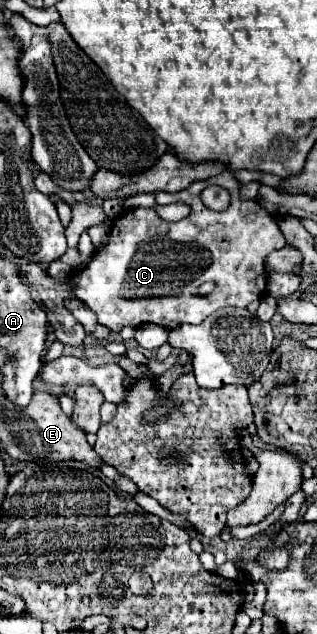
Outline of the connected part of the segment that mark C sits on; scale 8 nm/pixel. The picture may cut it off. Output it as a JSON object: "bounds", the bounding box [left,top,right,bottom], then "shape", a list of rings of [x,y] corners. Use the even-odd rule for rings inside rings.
{"bounds":[69,171,285,333],"shape":[[[231,171],[207,181],[197,181],[175,195],[155,193],[155,199],[157,203],[189,203],[191,215],[179,223],[167,223],[155,209],[127,209],[127,213],[113,223],[109,243],[101,247],[81,271],[73,269],[69,275],[73,297],[95,311],[101,325],[111,329],[111,333],[145,323],[155,323],[171,331],[183,323],[197,325],[227,305],[247,307],[263,295],[267,281],[265,257],[285,247],[285,237],[277,221],[257,201],[239,199],[239,183]],[[209,185],[219,185],[229,191],[231,205],[227,211],[209,213],[201,203],[199,195]],[[217,239],[233,241],[231,247],[219,249]],[[185,243],[197,243],[209,249],[209,253],[185,253]],[[207,281],[217,283],[217,287],[213,293],[201,297],[197,289]],[[121,299],[129,299],[131,303],[121,303]]]}

